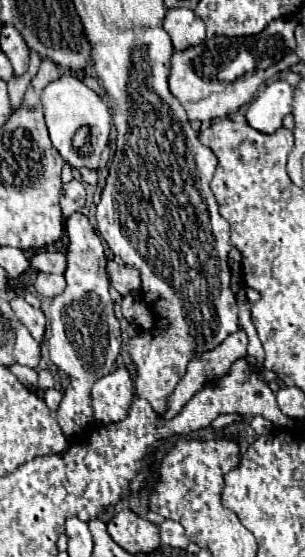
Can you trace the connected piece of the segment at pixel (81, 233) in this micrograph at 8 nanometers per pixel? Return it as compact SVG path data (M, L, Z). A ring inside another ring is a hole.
M73 212L67 218L65 228L69 238L65 270L67 288L63 294L55 296L49 306L49 354L53 364L63 370L71 382L63 392L63 400L57 408L57 418L63 434L73 440L87 434L95 424L89 390L99 378L107 376L113 370L121 350L121 330L113 314L113 302L109 296L107 258L103 254L101 238L81 212Z

